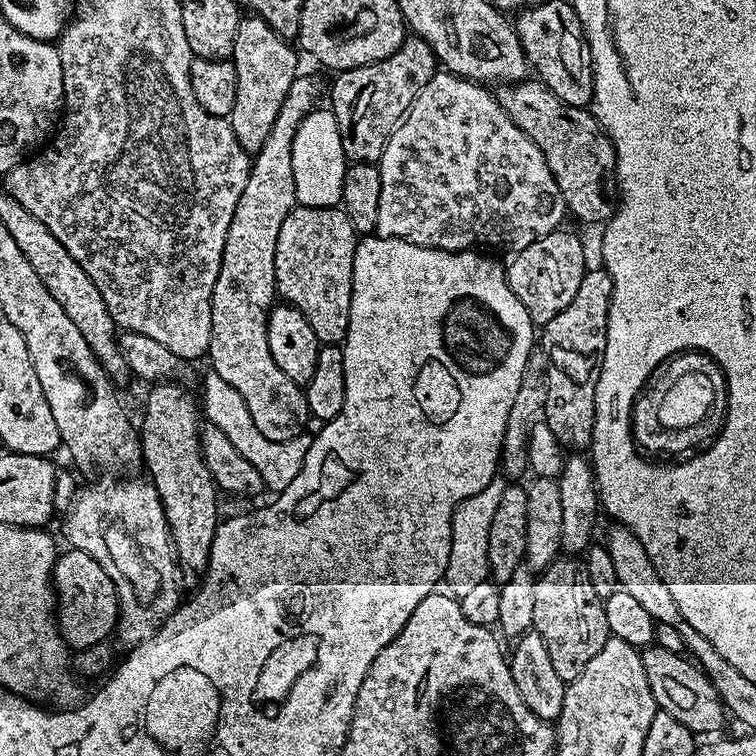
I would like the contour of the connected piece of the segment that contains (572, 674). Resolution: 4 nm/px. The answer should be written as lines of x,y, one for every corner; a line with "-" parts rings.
558,558
535,577
535,605
532,628
546,642
550,662
558,678
570,682
586,670
588,663
606,646
610,635
606,626
604,601
594,594
590,574
586,574
583,559

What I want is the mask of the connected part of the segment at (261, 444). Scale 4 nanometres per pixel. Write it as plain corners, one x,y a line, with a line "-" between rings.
211,370
205,372
202,412
207,423
218,426
218,430
222,430
222,434
226,434
226,438
230,438
230,442
234,442
234,450
238,450
238,454
242,454
242,458
246,458
246,462
257,466
276,464
275,491
277,493
284,492
286,486
290,486
290,482
294,482
294,478
298,478
298,470
302,470
302,466
306,462
306,454
312,445
312,436
301,434
289,440
266,438
266,434
262,434
262,430
258,430
258,426
254,426
254,418
250,418
250,410
246,410
246,402
242,402
242,394
238,394
238,390
234,390
234,386
230,386
230,382
218,378
216,372

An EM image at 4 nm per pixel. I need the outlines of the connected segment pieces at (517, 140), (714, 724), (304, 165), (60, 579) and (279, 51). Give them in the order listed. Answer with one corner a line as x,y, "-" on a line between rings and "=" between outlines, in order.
447,70
437,71
436,75
422,86
418,98
412,104
407,116
401,120
400,125
394,130
390,142
386,142
386,150
378,161
378,167
382,174
382,194
378,198
378,222
375,235
385,238
398,238
410,242
414,246
433,248
434,250
446,250
447,252
467,252
479,249
479,244
485,244
488,248
512,248
513,253
518,253
532,242
537,242
544,235
559,229
565,222
566,209
564,199
558,190
558,182
554,182
554,174
550,174
550,166
546,166
546,158
526,134
502,110
495,95
483,83
466,80
462,76
453,76
=
649,646
641,651
642,666
646,666
646,682
650,682
650,694
654,694
654,702
659,711
670,714
673,718
678,718
682,726
686,726
693,734
700,732
716,732
726,721
726,709
718,690
714,688
704,669
699,664
693,662
687,655
671,652
659,646
=
314,108
299,123
291,144
291,165
294,171
295,198
301,207
333,208
340,204
348,161
342,150
337,119
330,108
=
77,548
67,551
57,555
52,571
52,586
56,590
56,622
64,636
64,643
69,649
79,650
103,644
111,632
113,635
117,631
120,603
114,582
110,582
110,574
106,574
106,570
102,570
90,554
=
248,14
238,22
238,34
234,34
234,50
230,57
238,74
238,95
234,98
230,123
234,138
238,138
240,145
250,154
262,150
262,142
269,137
278,119
278,110
282,110
282,102
286,102
290,86
296,81
297,49
292,47
260,16

